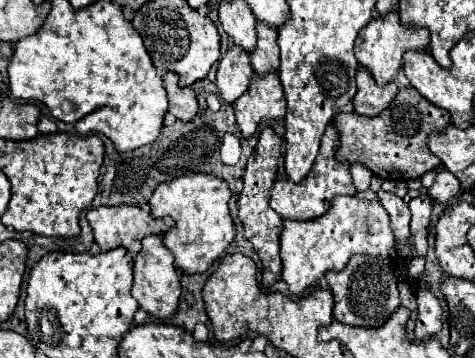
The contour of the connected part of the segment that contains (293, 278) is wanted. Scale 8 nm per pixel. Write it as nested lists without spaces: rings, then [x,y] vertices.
[[[336,196],[322,216],[314,220],[284,220],[282,224],[282,280],[292,294],[302,294],[306,288],[314,286],[328,270],[344,268],[352,254],[378,254],[388,264],[394,264],[398,258],[388,212],[378,200],[370,202],[358,196]]]

